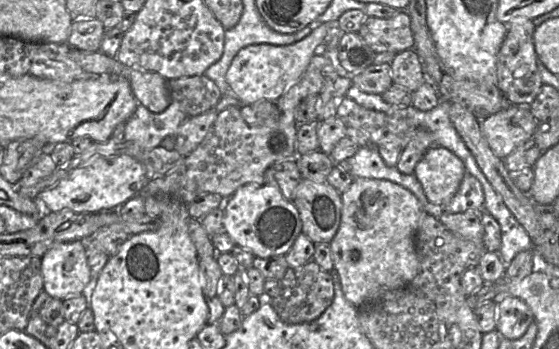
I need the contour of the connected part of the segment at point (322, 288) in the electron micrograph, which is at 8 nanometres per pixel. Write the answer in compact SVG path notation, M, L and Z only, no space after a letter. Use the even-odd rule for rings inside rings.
M314 261L298 268L289 268L280 281L280 292L271 300L271 305L279 318L286 324L310 323L318 319L331 305L334 285L330 272L325 272Z

